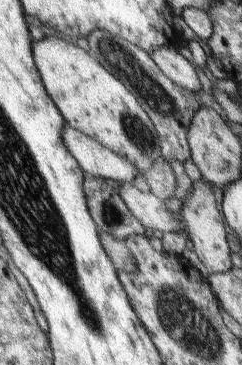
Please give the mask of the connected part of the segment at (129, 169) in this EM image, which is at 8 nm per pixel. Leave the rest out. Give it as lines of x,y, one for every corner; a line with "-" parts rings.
68,123
65,124
63,132
70,154
77,158
86,176
114,180
119,184
132,183
138,174
143,176
130,159
116,154
95,138
76,130

